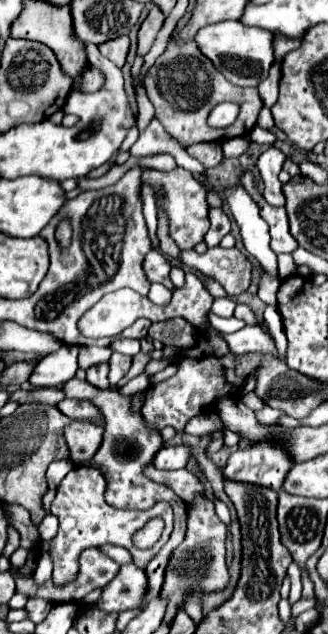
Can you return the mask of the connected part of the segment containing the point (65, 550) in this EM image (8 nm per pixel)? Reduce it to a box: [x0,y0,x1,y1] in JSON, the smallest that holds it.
[41,467,174,587]

